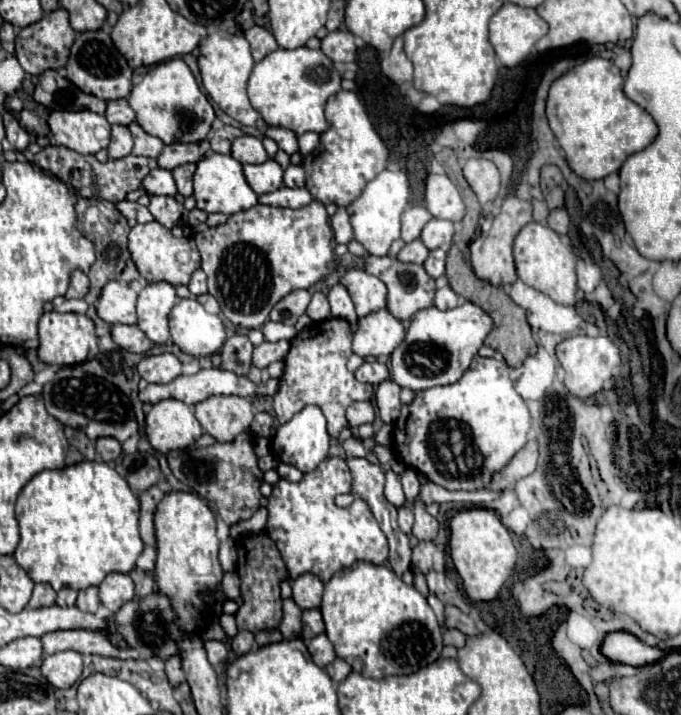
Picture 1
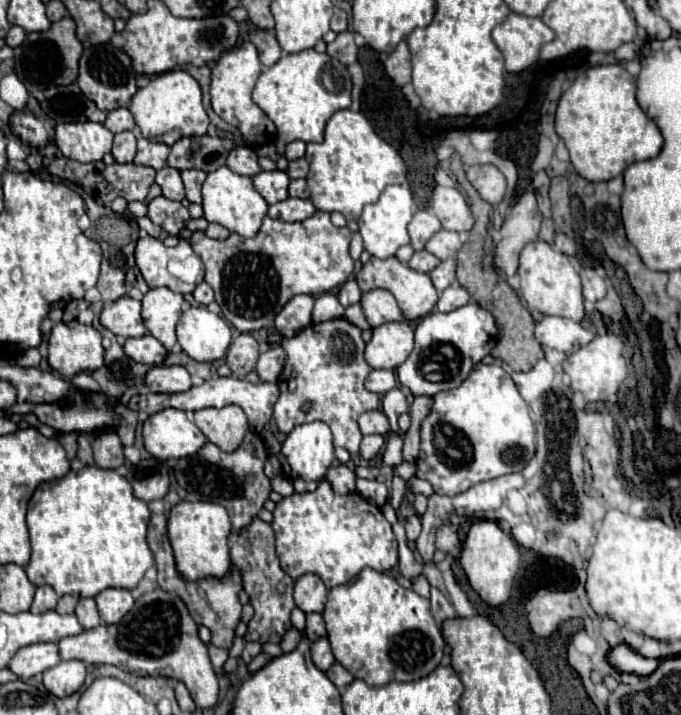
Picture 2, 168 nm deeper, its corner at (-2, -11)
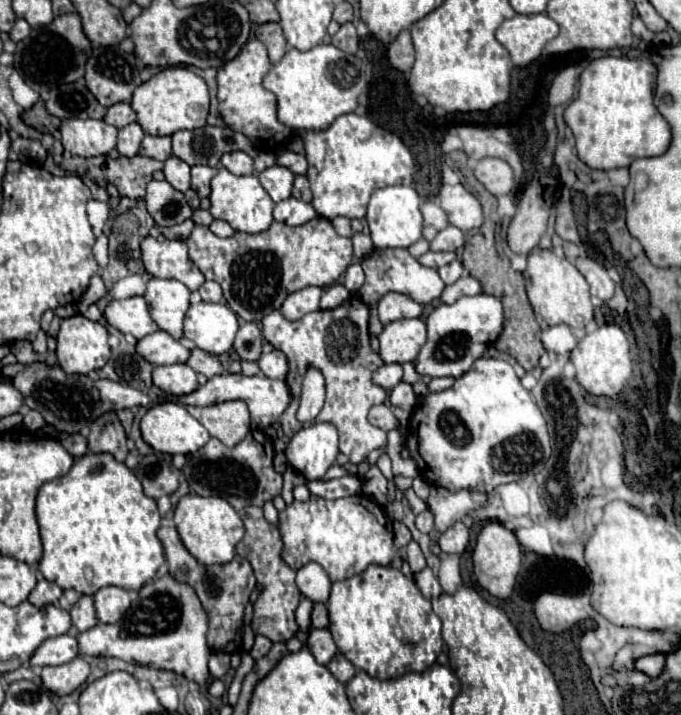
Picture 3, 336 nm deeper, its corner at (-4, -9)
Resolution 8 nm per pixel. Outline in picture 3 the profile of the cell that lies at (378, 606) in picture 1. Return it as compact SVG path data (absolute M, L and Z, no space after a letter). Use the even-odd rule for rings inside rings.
M369 565L359 575L335 581L327 609L329 631L339 653L375 679L421 673L429 669L441 653L441 621L433 613L431 601L395 567Z

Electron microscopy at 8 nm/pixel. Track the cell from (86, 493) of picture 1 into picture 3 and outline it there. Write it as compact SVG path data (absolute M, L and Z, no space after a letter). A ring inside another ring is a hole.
M85 453L71 471L59 479L47 481L37 495L37 523L43 541L43 557L37 565L39 573L57 583L61 589L75 589L81 595L95 595L101 587L115 585L139 591L155 571L165 563L163 547L157 539L161 515L155 499L143 493L139 479L123 463L109 453Z

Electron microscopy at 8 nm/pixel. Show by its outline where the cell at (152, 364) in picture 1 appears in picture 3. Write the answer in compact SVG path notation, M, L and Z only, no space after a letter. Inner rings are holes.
M161 365L153 369L153 385L169 395L185 395L197 389L197 375L189 365Z

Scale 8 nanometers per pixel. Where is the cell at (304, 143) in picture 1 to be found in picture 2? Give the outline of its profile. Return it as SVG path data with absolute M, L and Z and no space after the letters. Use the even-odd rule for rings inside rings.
M295 159L295 161L289 161L289 169L287 169L287 175L291 179L299 179L299 177L307 177L307 171L309 171L309 163L305 159Z

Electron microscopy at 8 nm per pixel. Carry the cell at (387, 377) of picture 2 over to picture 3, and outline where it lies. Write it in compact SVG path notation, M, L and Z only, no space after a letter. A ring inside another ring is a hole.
M391 363L391 365L379 367L373 373L373 383L383 387L385 391L391 391L397 383L401 383L401 377L403 377L403 369L397 363Z

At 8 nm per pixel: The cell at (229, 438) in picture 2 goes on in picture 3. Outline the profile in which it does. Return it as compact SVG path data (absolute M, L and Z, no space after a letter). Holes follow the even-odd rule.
M225 401L209 407L187 407L187 411L227 447L243 441L251 429L247 405L243 401Z

